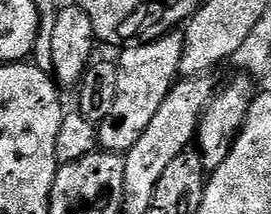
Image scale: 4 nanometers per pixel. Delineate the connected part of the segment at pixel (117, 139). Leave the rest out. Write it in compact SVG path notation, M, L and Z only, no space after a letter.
M175 28L151 42L125 47L119 53L122 55L117 55L120 92L116 96L112 113L97 123L101 149L108 150L111 154L125 155L136 144L136 140L144 136L144 128L152 124L152 116L156 116L160 104L164 104L164 96L168 96L179 77L180 56L184 50L182 36L183 31Z

